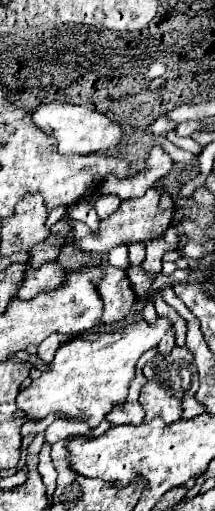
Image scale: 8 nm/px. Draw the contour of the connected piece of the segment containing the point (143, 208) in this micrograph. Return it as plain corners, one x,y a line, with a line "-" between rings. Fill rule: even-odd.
158,185
156,187
150,187
146,191
144,197
138,197
138,199
124,199
118,207
116,213
112,213
110,217
102,219
100,221
100,229
94,233
90,231
82,221
74,221
74,231
72,231
72,241
70,245
78,251
86,251
86,253
102,253
106,255
112,247
118,247
118,245
130,245
130,243
148,243
156,237
162,237
164,231
168,229
170,221
172,221
172,215
174,215
174,209
160,209
158,207
158,201
160,201
160,191
158,191

